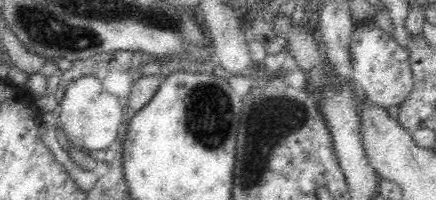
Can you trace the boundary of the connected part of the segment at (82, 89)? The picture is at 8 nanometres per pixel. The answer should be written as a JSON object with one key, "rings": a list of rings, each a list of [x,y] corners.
{"rings":[[[91,75],[73,79],[67,85],[60,105],[62,129],[65,130],[66,136],[74,147],[86,147],[93,151],[101,151],[117,141],[124,107],[121,106],[121,102],[115,95],[103,87],[100,79]]]}

